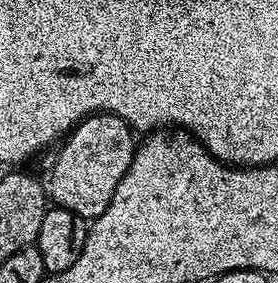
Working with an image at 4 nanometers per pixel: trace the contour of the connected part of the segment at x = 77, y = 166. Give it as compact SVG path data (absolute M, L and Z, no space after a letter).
M97 113L89 115L87 119L76 124L63 143L64 148L57 153L56 164L52 167L51 202L55 206L66 208L78 217L91 221L106 213L106 205L110 205L110 197L114 197L114 189L118 189L118 181L122 181L126 169L130 169L130 161L138 146L137 136L122 117Z

